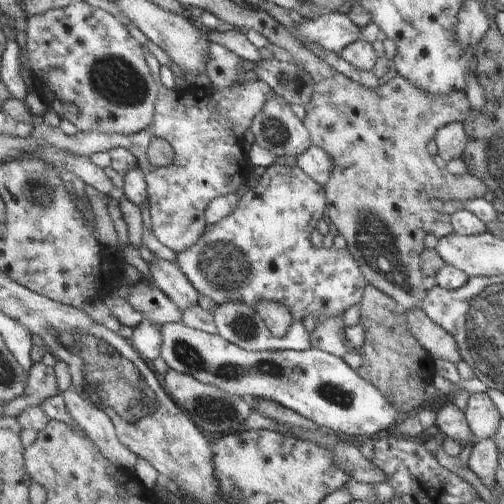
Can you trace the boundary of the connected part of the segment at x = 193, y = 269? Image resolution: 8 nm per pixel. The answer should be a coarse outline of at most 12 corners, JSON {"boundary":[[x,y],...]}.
{"boundary":[[271,164],[175,262],[216,306],[317,322],[360,304],[313,248],[322,188]]}

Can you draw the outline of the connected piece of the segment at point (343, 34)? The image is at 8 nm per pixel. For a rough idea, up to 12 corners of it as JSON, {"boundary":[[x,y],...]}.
{"boundary":[[340,12],[303,17],[285,28],[308,49],[339,53],[359,28]]}

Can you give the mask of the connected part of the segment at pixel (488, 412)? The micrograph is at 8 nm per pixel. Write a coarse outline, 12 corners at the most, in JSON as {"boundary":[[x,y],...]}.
{"boundary":[[484,393],[469,395],[462,414],[479,441],[501,419]]}

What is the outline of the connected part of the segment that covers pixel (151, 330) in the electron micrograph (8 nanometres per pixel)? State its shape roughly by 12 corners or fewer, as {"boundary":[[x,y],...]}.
{"boundary":[[142,321],[130,341],[139,356],[162,357],[162,325]]}

